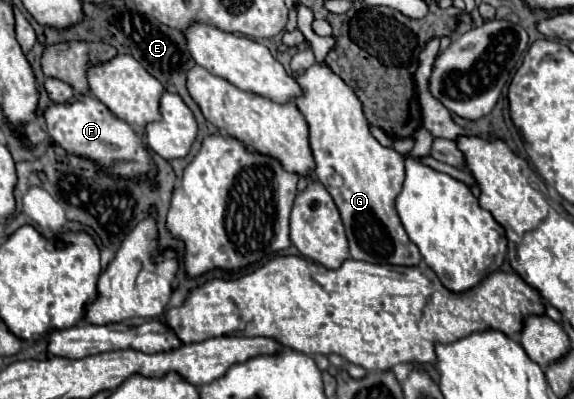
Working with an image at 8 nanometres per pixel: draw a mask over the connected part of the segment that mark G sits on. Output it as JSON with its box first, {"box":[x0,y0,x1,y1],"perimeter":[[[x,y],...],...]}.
{"box":[293,62,433,266],"perimeter":[[[315,62],[293,78],[301,86],[295,106],[305,116],[309,126],[315,176],[319,182],[323,182],[339,208],[351,258],[373,264],[417,266],[421,262],[421,254],[419,248],[407,238],[407,232],[397,216],[395,196],[399,194],[405,178],[405,160],[427,158],[431,154],[433,136],[427,134],[427,130],[417,132],[411,154],[403,156],[375,140],[359,96],[325,62]]]}

